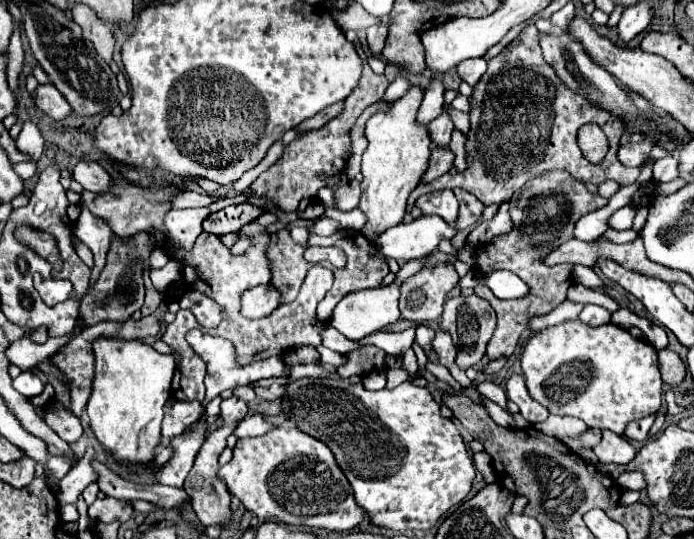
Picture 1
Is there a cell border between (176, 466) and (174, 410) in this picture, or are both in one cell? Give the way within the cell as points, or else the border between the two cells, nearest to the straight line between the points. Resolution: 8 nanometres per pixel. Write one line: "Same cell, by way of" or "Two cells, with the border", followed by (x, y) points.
Two cells, with the border (168, 441), (173, 437), (182, 435), (187, 427), (190, 427), (200, 418), (205, 417)

